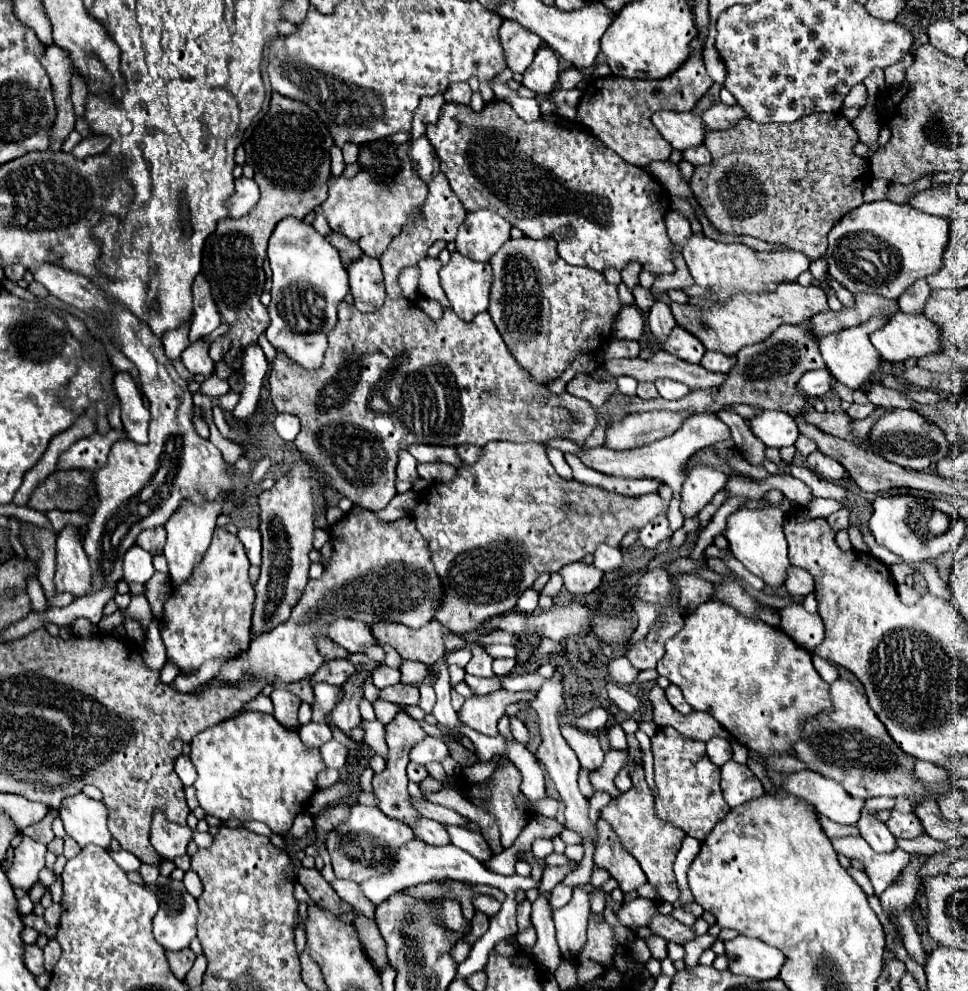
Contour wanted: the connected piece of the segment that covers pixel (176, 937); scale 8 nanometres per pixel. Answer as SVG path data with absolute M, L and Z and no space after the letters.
M168 880L164 886L158 886L156 896L160 906L152 920L156 940L164 950L178 952L188 948L196 936L196 920L200 914L196 898L178 880Z

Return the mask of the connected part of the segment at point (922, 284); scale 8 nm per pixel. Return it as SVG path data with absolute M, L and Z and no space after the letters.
M922 278L916 284L912 284L900 298L898 298L898 306L902 312L922 312L926 300L930 298L932 288L928 286L928 282Z

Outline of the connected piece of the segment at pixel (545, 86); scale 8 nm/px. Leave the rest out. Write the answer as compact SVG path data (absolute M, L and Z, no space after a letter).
M544 46L536 52L532 64L524 72L522 84L536 94L548 94L558 80L558 56L552 48Z

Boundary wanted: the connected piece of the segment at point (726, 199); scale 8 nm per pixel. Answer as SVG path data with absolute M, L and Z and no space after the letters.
M812 112L790 124L760 124L742 118L728 130L706 134L704 146L712 152L712 164L694 170L690 188L706 218L720 234L752 236L764 242L784 244L792 250L804 252L810 260L816 260L828 248L828 232L836 218L858 208L862 204L862 190L870 184L870 164L852 152L856 142L858 134L842 112Z

